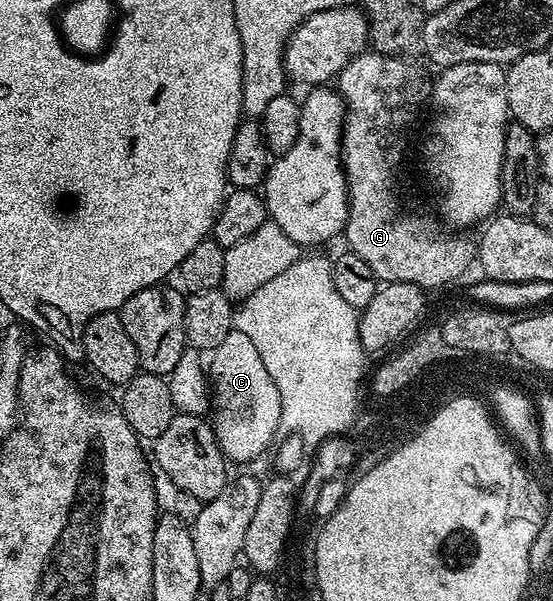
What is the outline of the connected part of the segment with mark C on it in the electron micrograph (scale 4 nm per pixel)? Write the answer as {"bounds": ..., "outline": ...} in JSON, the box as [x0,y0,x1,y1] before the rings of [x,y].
{"bounds":[208,329,282,463],"outline":[[[237,329],[232,330],[228,333],[224,340],[221,341],[220,345],[215,351],[211,352],[210,359],[212,359],[212,365],[210,364],[208,373],[212,378],[212,426],[214,428],[214,436],[218,441],[218,447],[222,451],[222,456],[226,458],[227,462],[234,463],[248,463],[258,458],[271,443],[276,431],[280,429],[282,419],[282,406],[280,405],[280,395],[276,390],[276,385],[268,376],[268,371],[264,368],[264,363],[260,360],[259,353],[256,350],[256,345],[253,345],[252,341],[249,340],[244,333],[240,333]]]}

